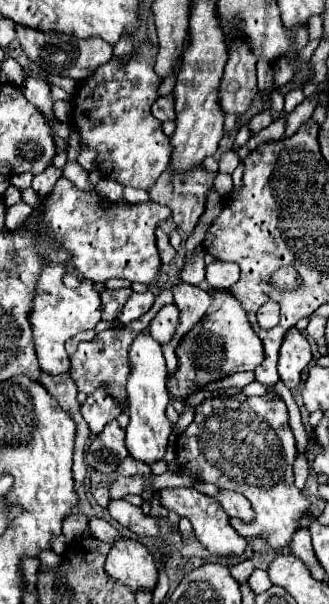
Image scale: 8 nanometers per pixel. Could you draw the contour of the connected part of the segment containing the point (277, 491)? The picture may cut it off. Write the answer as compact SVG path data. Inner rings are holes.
M223 396L205 398L195 408L195 420L177 440L177 460L183 472L193 480L211 482L223 490L243 494L255 512L255 518L245 524L233 522L233 528L243 536L261 536L275 550L289 546L297 520L307 512L309 500L293 484L293 462L297 456L295 438L289 428L285 402L273 398Z

